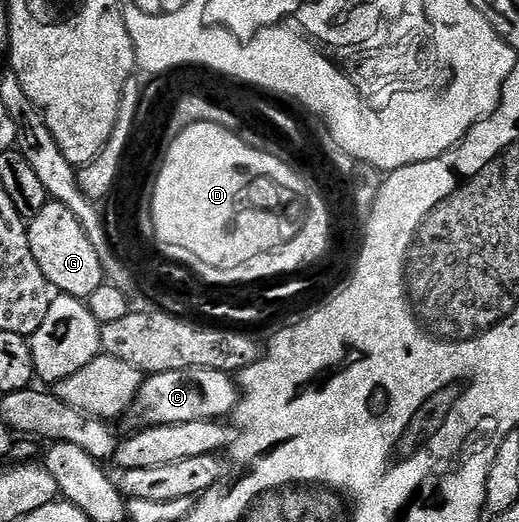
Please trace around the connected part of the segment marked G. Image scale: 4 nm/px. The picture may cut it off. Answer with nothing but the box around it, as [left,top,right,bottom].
[28,202,104,300]

